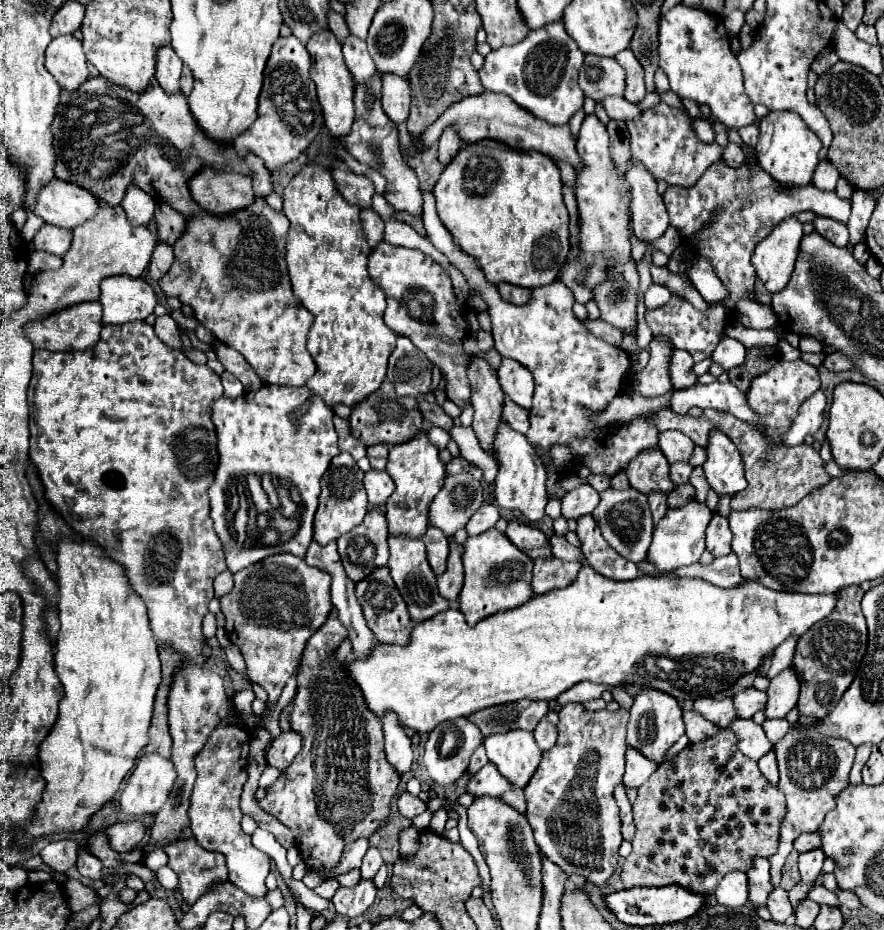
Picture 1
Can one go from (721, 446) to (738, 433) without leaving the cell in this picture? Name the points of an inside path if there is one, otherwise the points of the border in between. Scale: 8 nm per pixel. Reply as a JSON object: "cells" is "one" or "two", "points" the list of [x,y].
{"cells":"two","points":[[707,450],[709,437],[714,430],[717,430],[728,436],[740,451],[745,464],[745,477],[748,481],[748,487],[732,497]]}

